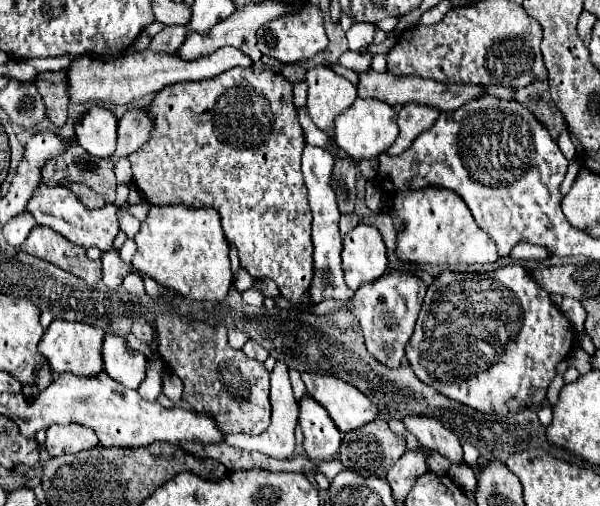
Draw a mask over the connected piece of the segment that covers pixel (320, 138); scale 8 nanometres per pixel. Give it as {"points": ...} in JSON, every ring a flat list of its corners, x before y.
{"points":[[306,106,297,112,300,125,304,132,305,141,310,145,328,149,333,154,338,149,338,146,324,132,316,127,308,115]]}

